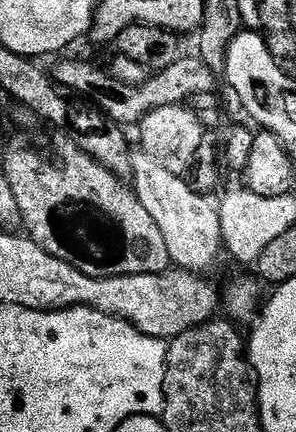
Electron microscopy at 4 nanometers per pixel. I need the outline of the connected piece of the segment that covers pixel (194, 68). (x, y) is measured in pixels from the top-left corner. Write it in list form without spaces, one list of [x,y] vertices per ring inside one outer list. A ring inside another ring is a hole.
[[[181,57],[174,65],[166,65],[166,69],[149,74],[143,83],[123,83],[118,81],[107,70],[95,67],[92,63],[79,63],[76,59],[64,59],[54,70],[54,79],[65,92],[73,91],[92,103],[97,103],[99,110],[113,124],[139,125],[154,109],[162,109],[166,105],[185,104],[198,93],[213,94],[217,90],[218,75],[211,71],[210,66],[203,63],[199,57],[187,59]]]

